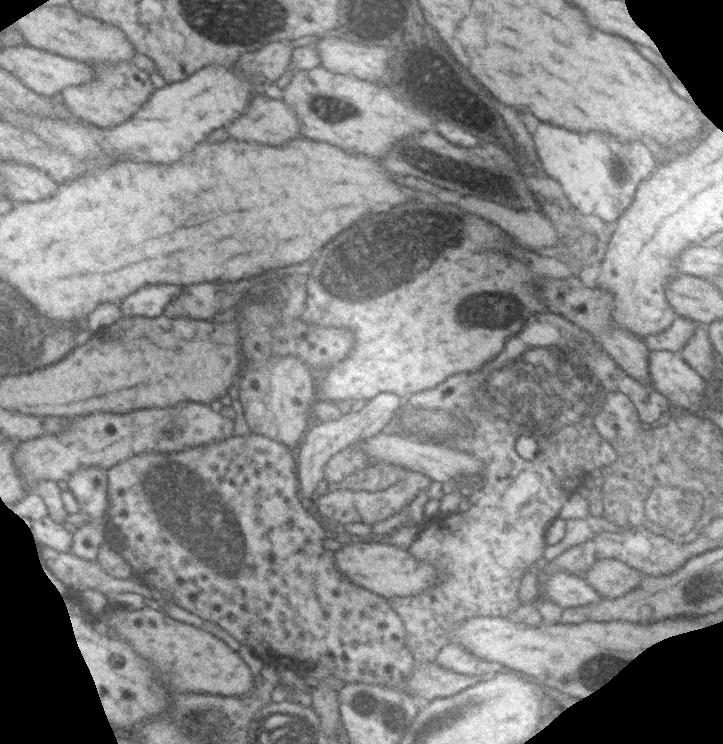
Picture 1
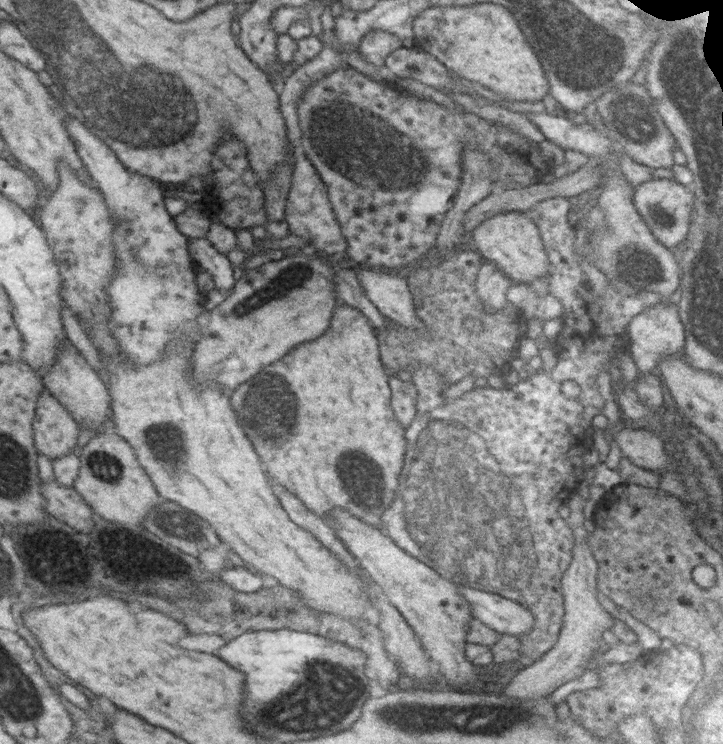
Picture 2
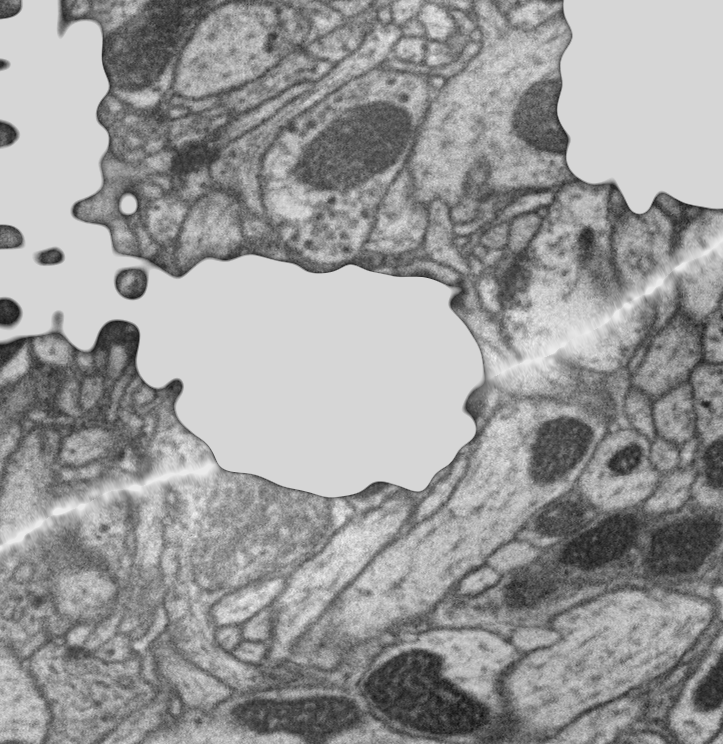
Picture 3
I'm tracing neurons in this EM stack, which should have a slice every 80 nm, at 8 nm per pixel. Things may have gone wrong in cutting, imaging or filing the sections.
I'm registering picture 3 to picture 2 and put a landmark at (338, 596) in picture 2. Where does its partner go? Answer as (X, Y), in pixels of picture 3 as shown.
(391, 593)

